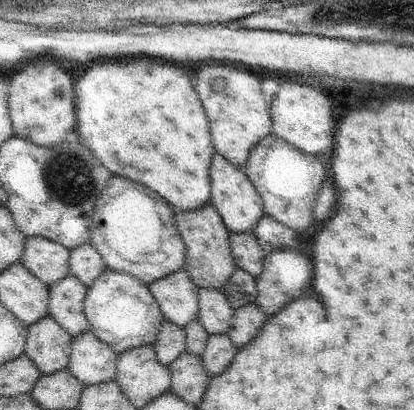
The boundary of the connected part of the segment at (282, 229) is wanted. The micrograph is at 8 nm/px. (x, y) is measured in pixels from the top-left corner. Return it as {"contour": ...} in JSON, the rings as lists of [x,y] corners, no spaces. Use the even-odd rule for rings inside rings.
{"contour":[[[262,215],[253,234],[267,254],[280,248],[297,249],[296,232],[282,223],[278,223],[270,215]]]}

